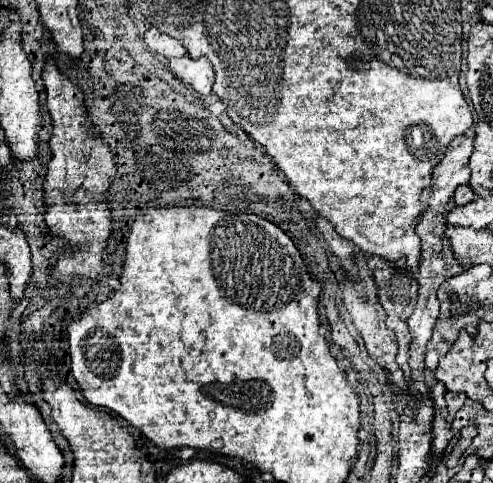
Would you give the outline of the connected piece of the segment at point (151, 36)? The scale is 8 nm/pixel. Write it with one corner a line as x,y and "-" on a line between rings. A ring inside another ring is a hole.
150,27
144,35
144,41
146,45
156,51
158,55
166,57
166,59
172,59
172,57
184,57
188,51
184,49
184,45
172,37
168,37
166,33
158,31
156,27

